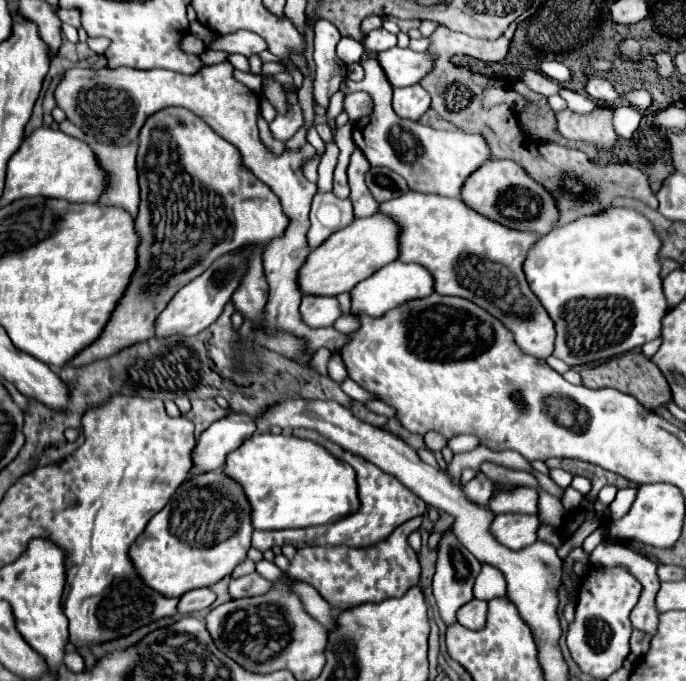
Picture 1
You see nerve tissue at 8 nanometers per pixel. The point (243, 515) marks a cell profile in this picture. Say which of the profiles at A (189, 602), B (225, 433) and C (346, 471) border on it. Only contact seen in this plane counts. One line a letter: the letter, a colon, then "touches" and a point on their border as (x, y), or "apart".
A: touches (194, 588)
B: touches (205, 471)
C: touches (245, 494)

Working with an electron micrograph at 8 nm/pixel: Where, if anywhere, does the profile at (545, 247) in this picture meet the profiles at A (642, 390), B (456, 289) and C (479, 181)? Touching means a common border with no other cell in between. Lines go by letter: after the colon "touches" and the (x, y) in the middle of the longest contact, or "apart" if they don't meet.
A: touches (619, 354)
B: touches (537, 296)
C: touches (549, 231)

